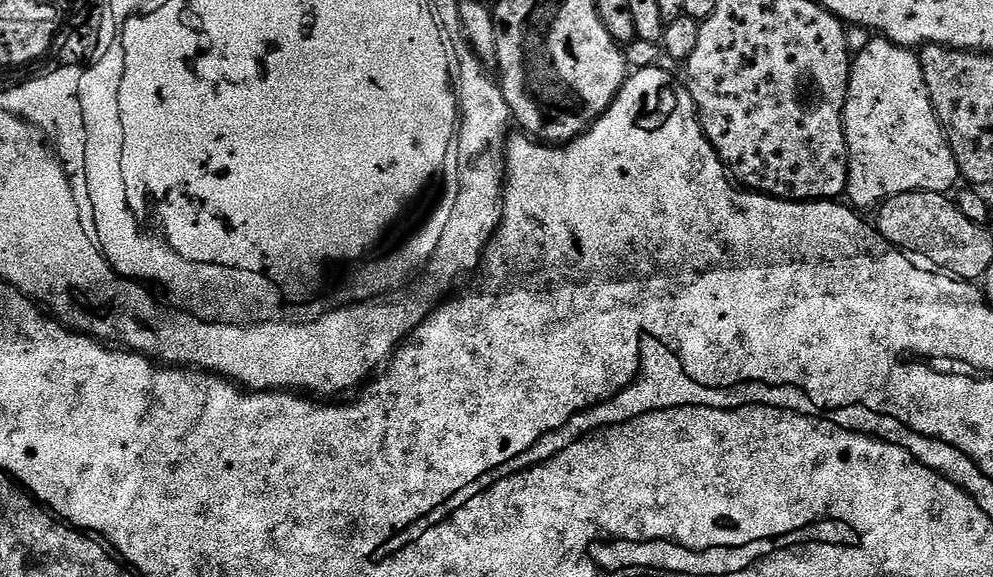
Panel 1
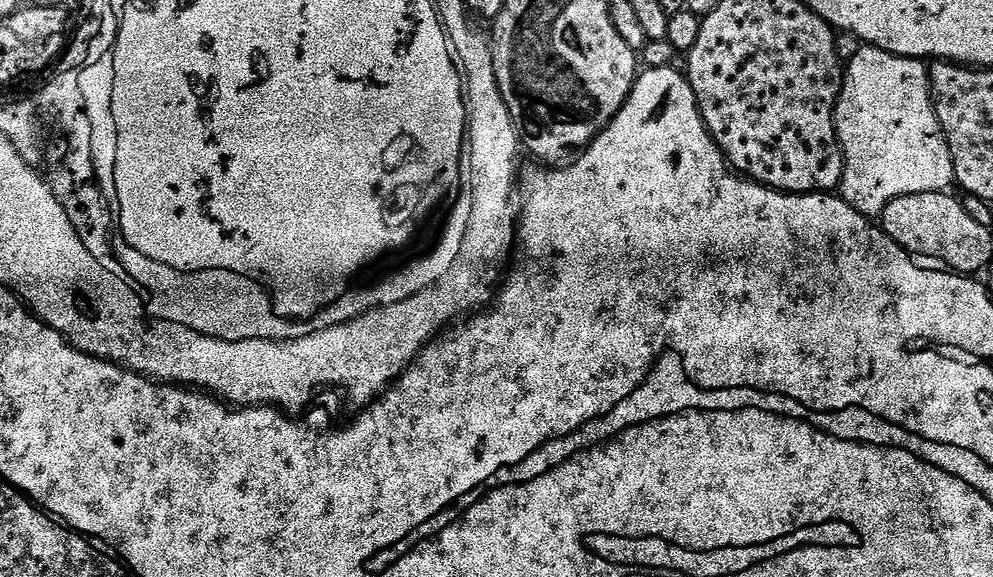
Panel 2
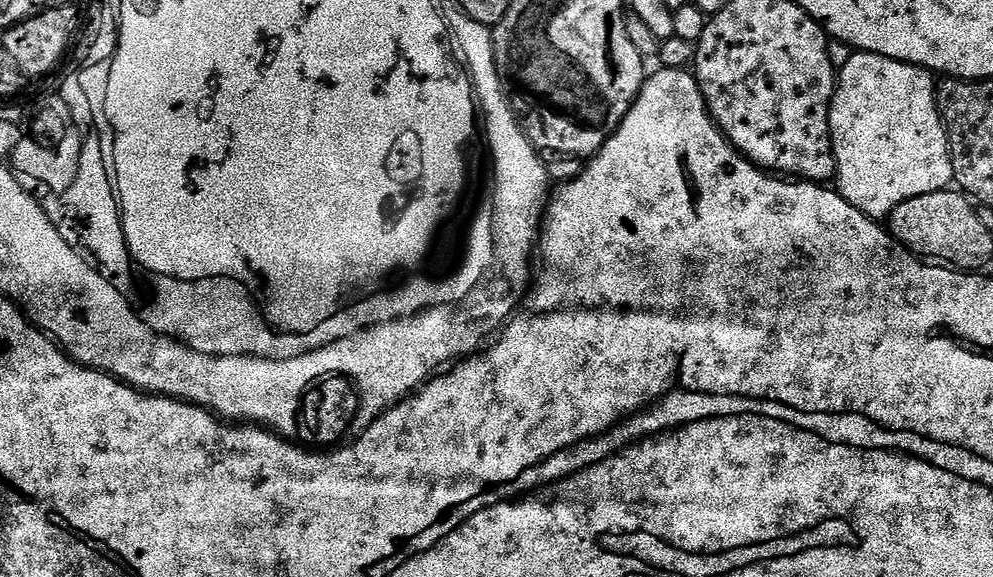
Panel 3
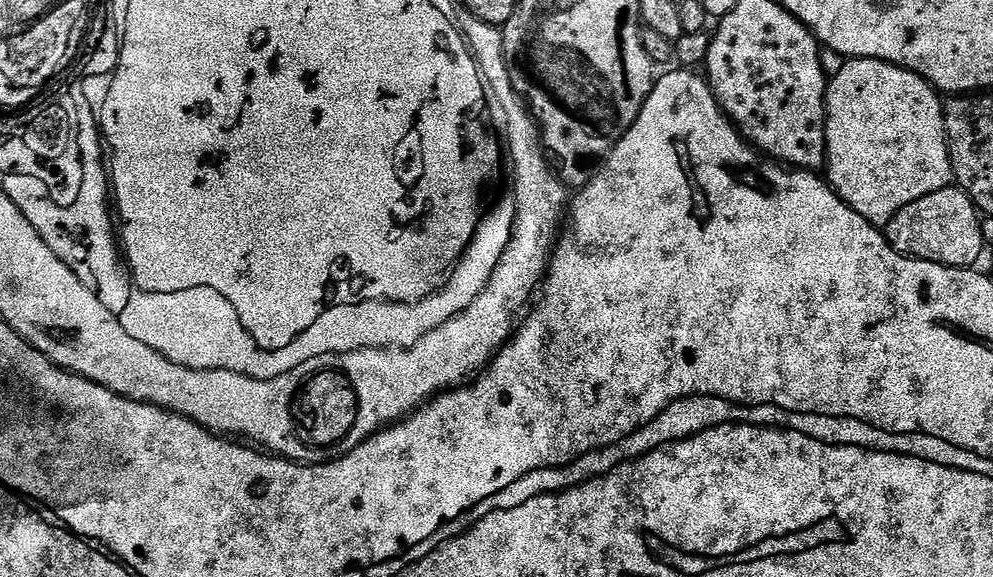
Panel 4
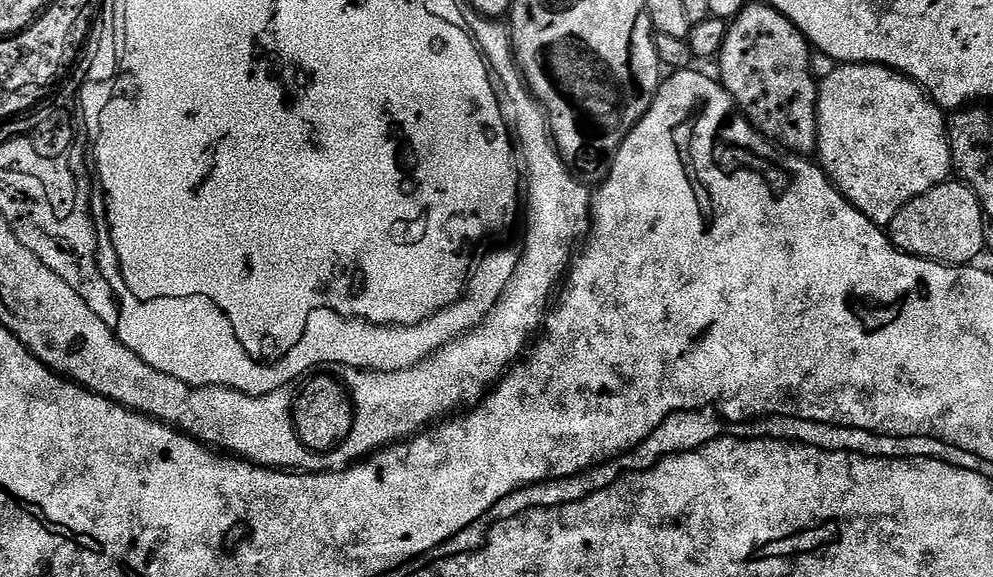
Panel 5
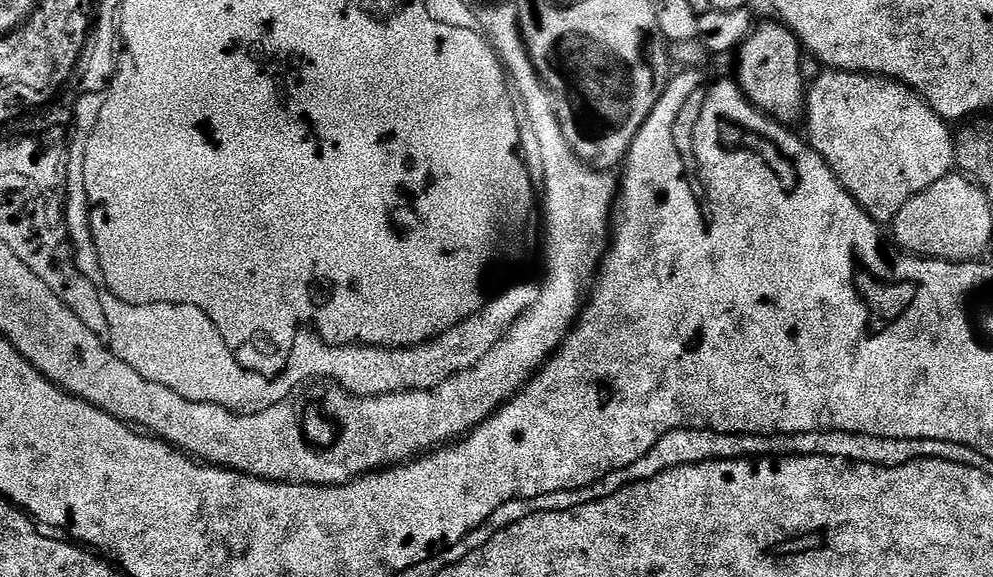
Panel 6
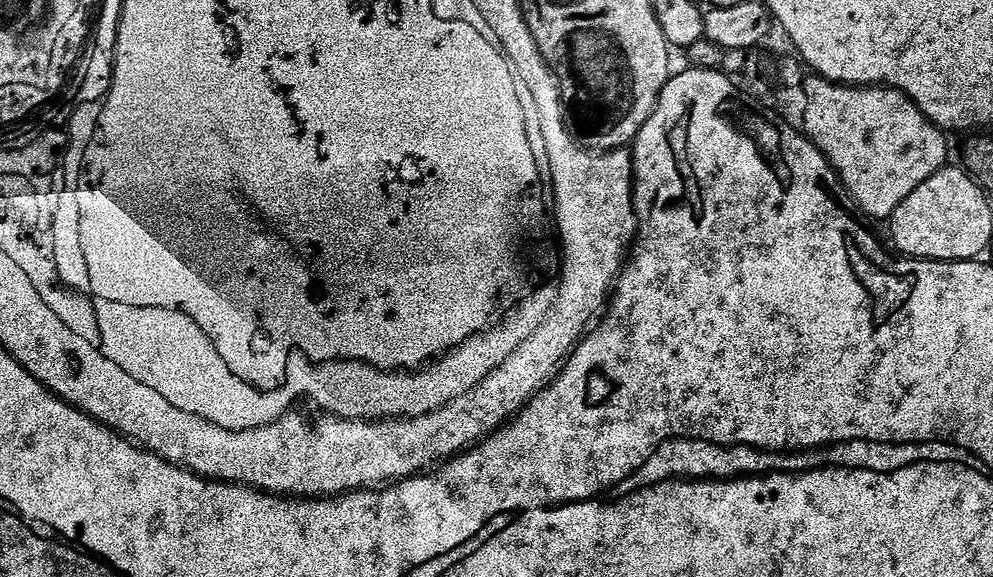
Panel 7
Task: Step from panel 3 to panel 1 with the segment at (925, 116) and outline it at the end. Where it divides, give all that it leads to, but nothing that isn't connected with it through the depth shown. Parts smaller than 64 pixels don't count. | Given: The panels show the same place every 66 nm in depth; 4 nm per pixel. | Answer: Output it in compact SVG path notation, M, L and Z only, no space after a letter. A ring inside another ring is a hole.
M873 38L866 50L855 53L852 72L848 75L844 133L848 143L846 196L853 209L875 209L891 196L907 192L948 194L957 187L956 180L961 179L960 168L944 136L944 127L938 122L936 111L930 102L926 78L922 78L920 57L913 49L904 48L901 44L883 38Z

